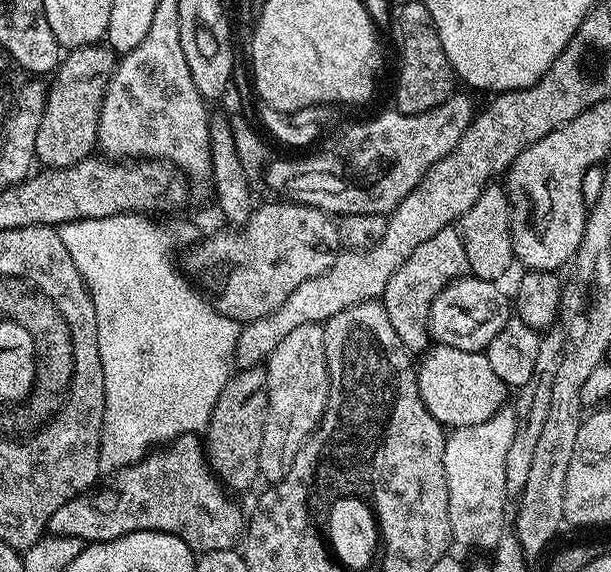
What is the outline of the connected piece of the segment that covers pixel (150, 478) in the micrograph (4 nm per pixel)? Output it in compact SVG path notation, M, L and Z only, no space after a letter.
M197 435L177 436L169 444L147 452L143 460L137 460L127 468L117 469L113 475L114 481L107 488L98 486L64 502L64 506L60 506L56 514L52 514L49 531L53 535L63 538L71 536L74 540L82 540L81 542L115 540L133 532L163 532L179 536L198 554L239 547L244 536L244 512L242 516L241 510L229 500L231 497L227 489L222 487L206 461L203 441Z

